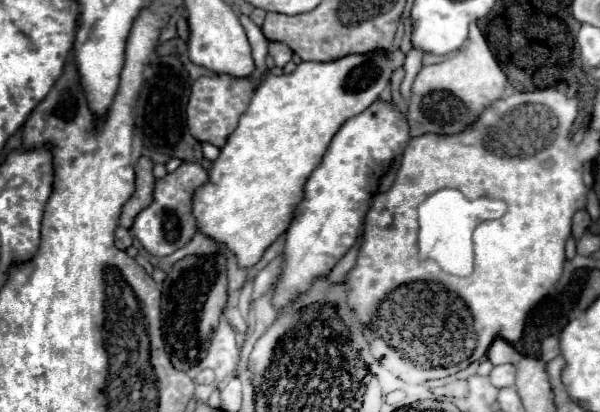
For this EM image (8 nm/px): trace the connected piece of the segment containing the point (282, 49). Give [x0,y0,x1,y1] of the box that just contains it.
[268,43,292,67]

